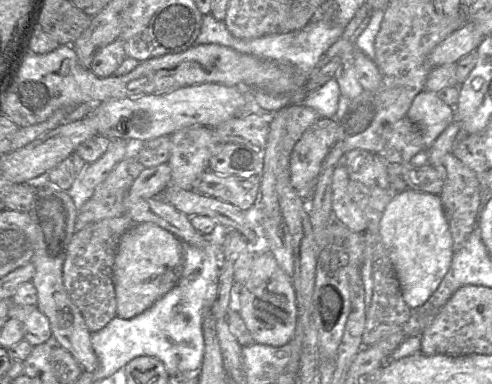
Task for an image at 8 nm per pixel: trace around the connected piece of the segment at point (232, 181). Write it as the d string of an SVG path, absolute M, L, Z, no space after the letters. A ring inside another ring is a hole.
M207 170L195 181L193 191L228 202L241 210L247 210L258 199L260 183L260 174L243 177L238 174L220 175Z

